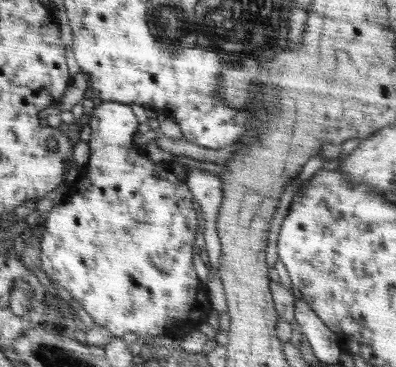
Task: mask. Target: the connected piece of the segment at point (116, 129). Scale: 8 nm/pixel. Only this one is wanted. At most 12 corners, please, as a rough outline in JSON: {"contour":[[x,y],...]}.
{"contour":[[129,105],[49,213],[41,268],[115,337],[212,310],[186,181]]}

